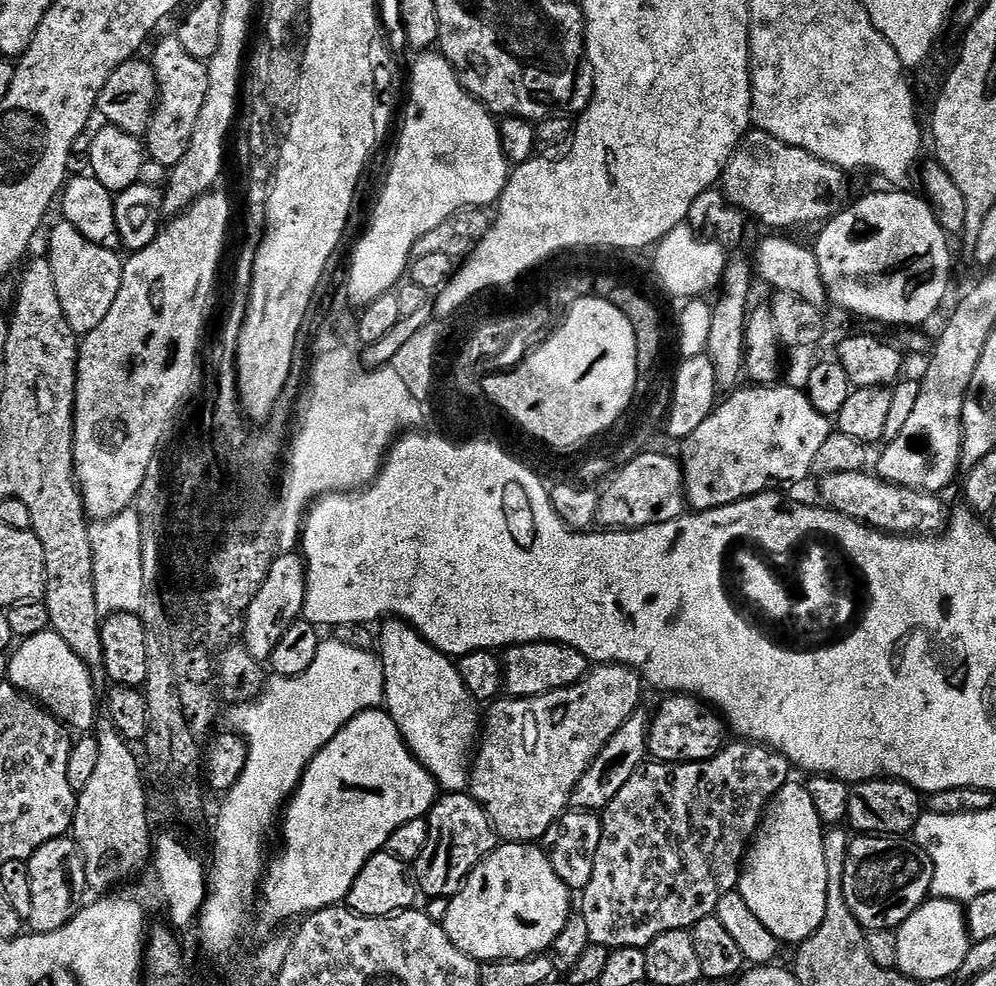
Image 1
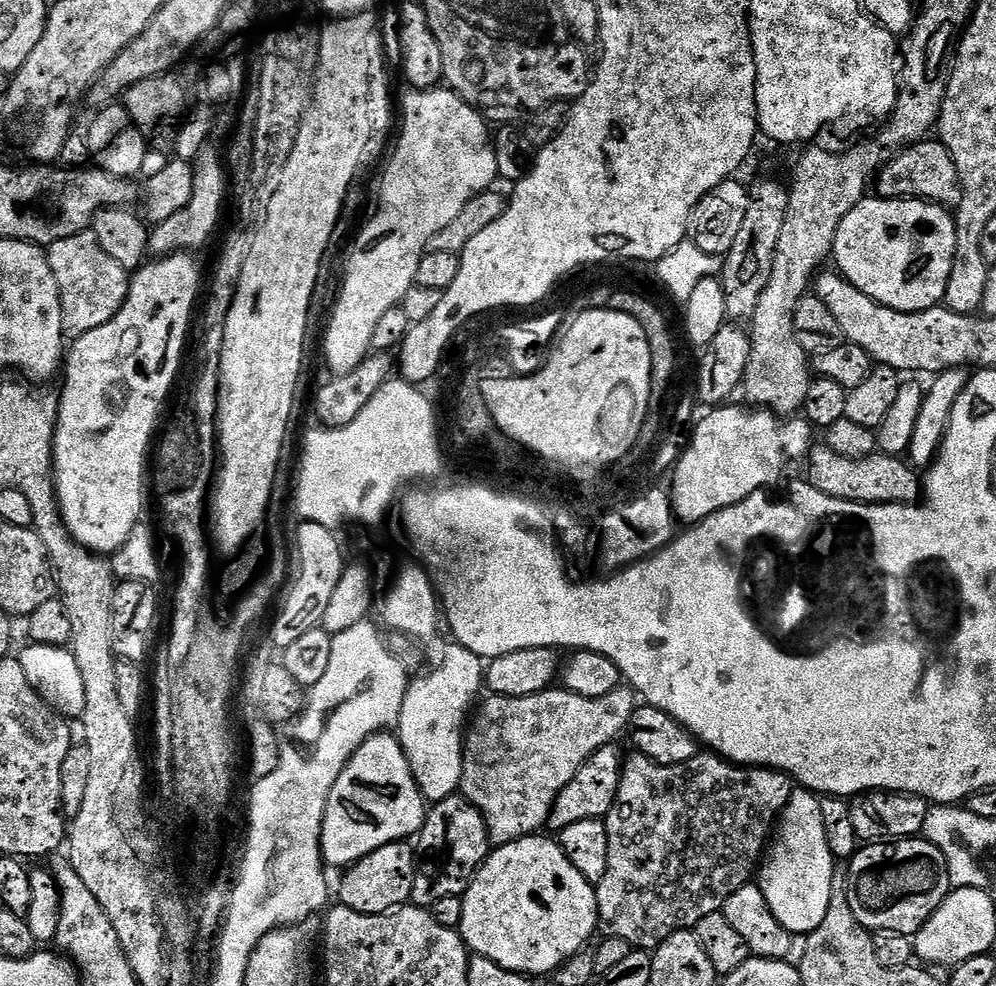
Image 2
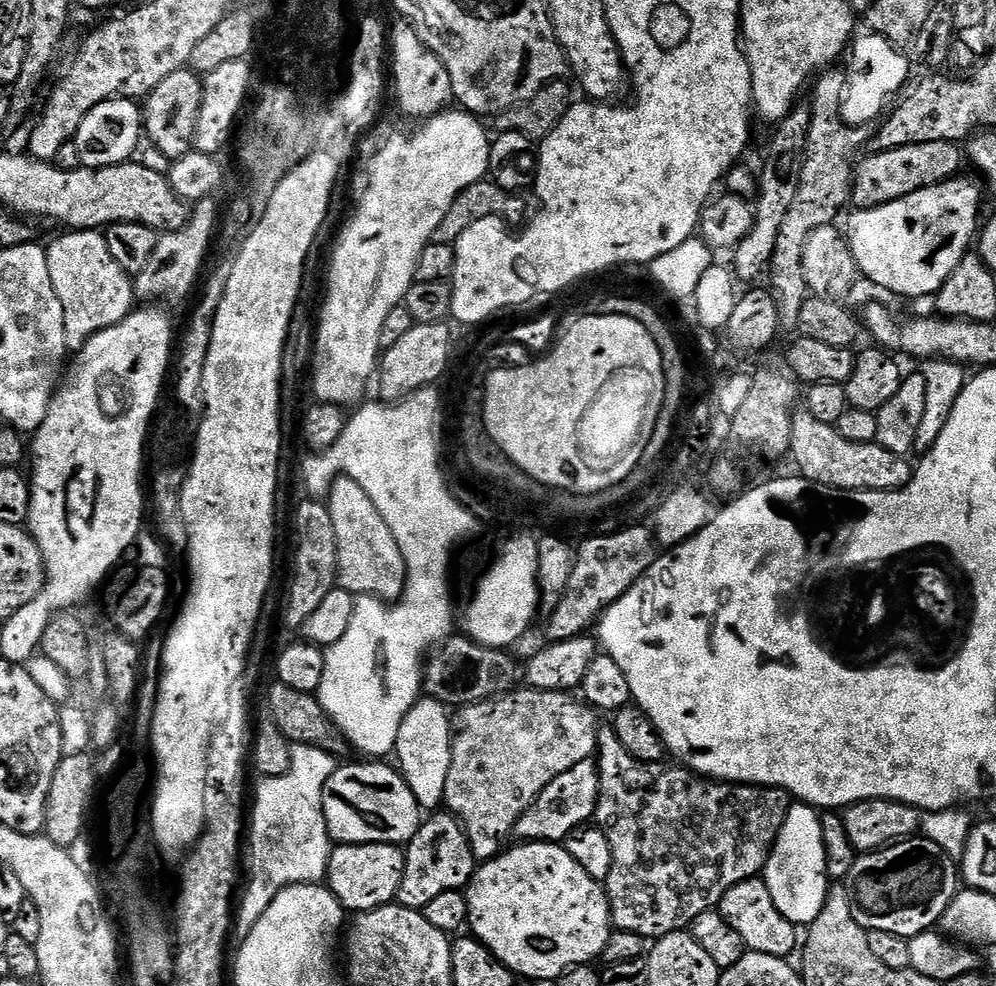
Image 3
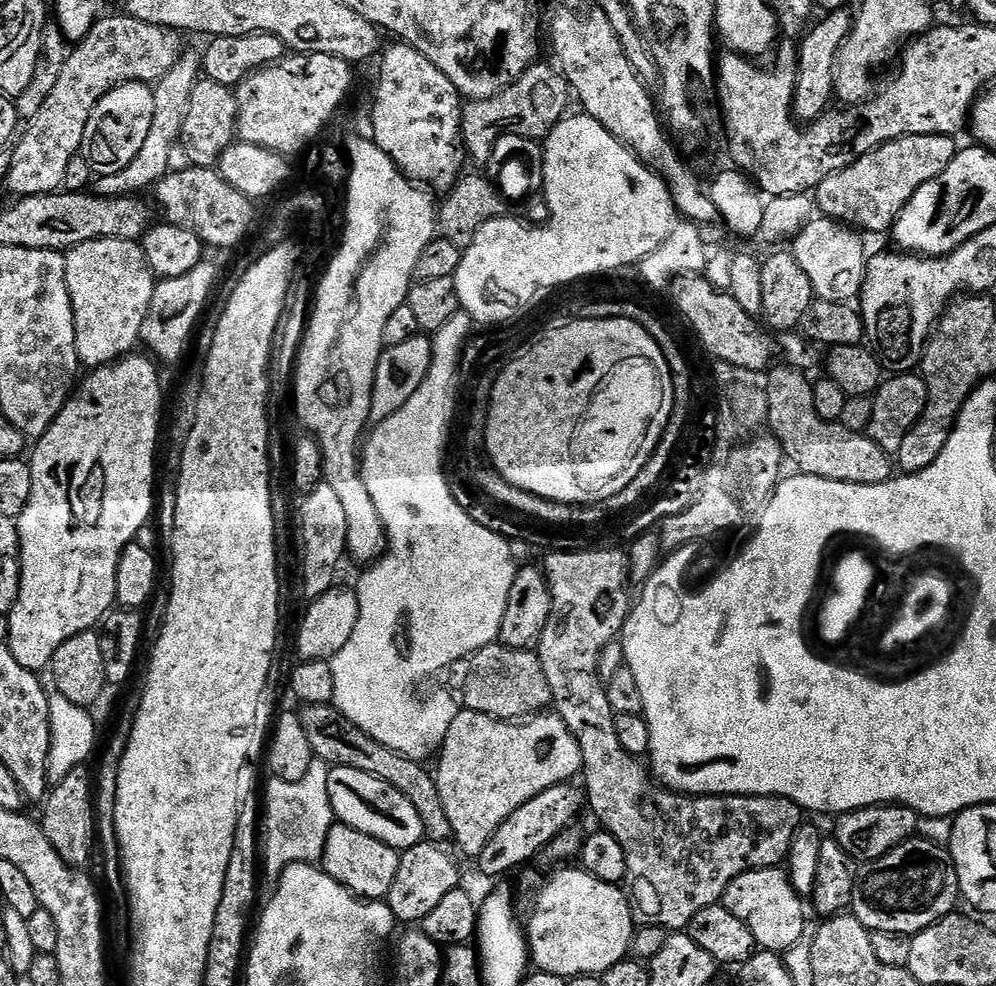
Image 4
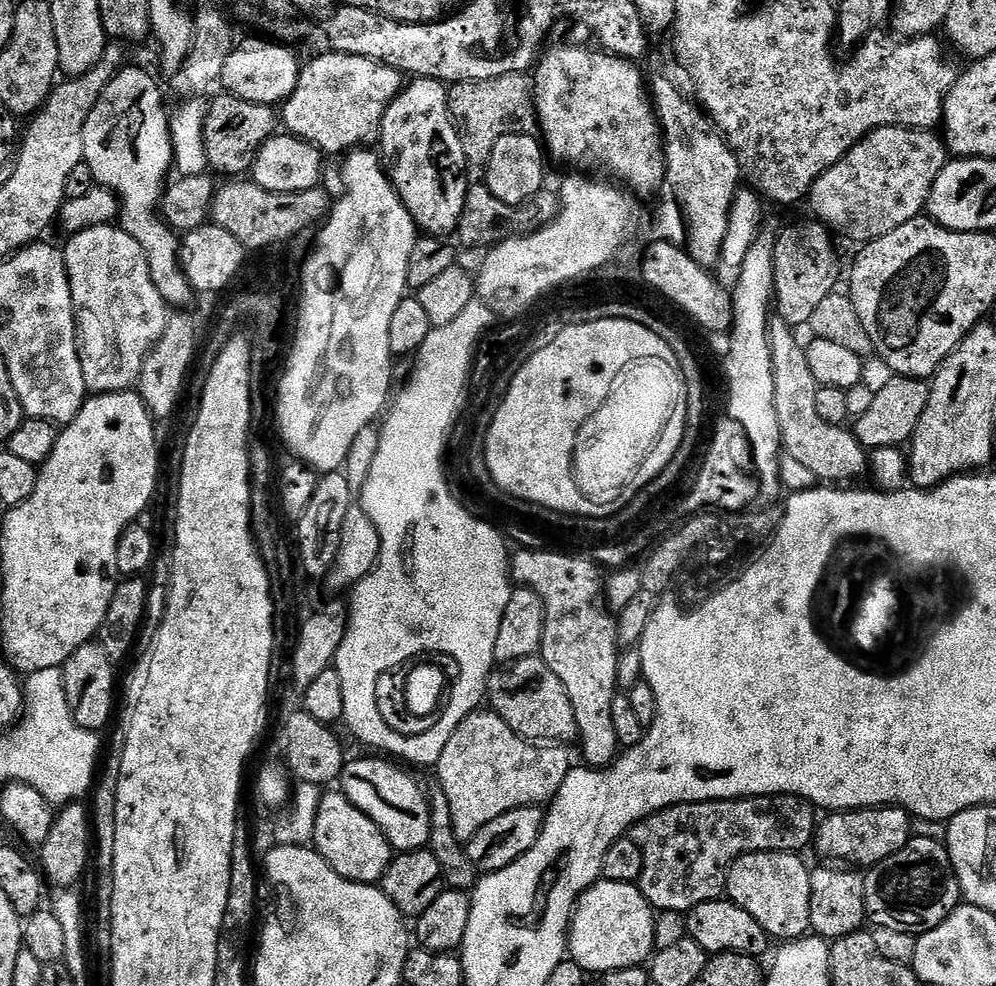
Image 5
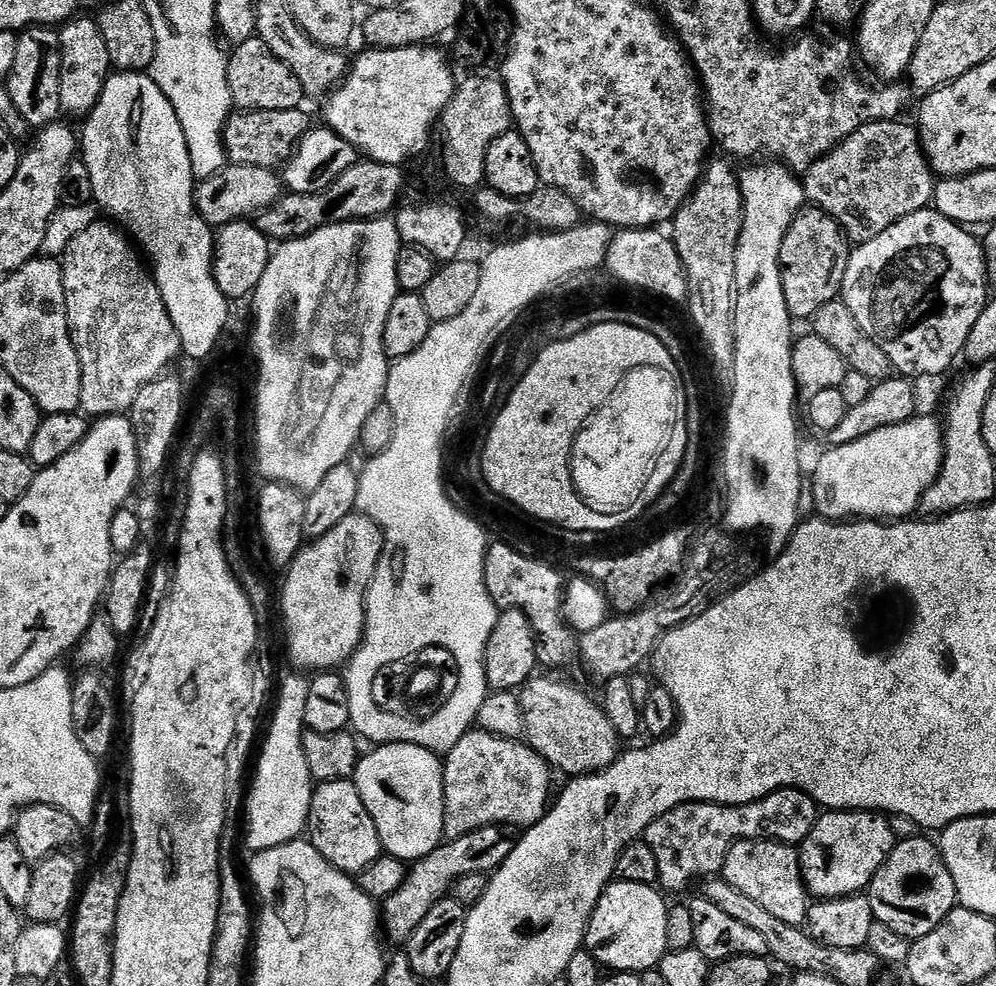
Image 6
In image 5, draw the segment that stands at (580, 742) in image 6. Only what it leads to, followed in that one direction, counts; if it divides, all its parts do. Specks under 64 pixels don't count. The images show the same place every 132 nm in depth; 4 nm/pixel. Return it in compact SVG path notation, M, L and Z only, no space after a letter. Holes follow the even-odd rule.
M539 655L522 658L510 666L493 671L488 678L487 703L491 711L510 726L510 730L533 742L568 742L575 741L576 719L570 698L558 679L558 674L546 666Z

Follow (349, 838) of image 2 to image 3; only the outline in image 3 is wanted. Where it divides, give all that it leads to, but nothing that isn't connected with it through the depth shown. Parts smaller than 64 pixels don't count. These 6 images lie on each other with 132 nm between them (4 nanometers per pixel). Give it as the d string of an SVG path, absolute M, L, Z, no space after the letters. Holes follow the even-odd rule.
M368 762L372 764L348 764L337 767L333 776L328 779L328 785L324 788L324 817L326 818L326 826L328 827L328 835L337 845L341 844L398 844L407 845L412 835L420 829L422 823L422 809L420 803L414 798L414 794L410 790L410 786L404 781L404 777L400 775L395 767L392 768L388 762Z

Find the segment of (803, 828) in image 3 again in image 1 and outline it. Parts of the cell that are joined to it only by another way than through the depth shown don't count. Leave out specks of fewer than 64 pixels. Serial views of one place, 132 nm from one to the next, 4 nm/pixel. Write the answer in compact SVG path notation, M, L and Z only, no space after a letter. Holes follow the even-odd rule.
M789 782L782 786L782 790L778 790L778 794L768 804L749 847L746 863L740 873L740 897L746 906L750 906L750 910L754 910L754 918L758 918L758 922L762 922L762 926L766 926L766 930L770 930L770 934L774 934L774 938L785 945L803 944L817 932L826 918L828 871L824 849L825 831L826 826L818 818L818 809L810 799L807 787L803 783Z

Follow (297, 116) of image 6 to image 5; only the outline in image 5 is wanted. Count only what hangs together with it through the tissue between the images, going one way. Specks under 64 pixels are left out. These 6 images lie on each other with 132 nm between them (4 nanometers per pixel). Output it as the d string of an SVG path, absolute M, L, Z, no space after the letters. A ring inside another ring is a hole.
M220 94L213 104L207 105L204 114L204 145L209 169L217 177L224 176L220 178L240 178L251 173L260 147L277 132L278 112L273 105L255 104L237 96Z

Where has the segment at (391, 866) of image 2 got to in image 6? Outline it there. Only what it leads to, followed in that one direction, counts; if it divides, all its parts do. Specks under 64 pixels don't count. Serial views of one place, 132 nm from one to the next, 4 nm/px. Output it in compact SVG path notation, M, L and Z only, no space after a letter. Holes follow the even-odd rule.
M351 779L330 780L315 785L306 836L318 854L322 854L322 858L340 872L358 874L382 855L378 826L374 826L374 818L370 818L370 810L366 810L366 802L362 802L362 794L358 794Z

